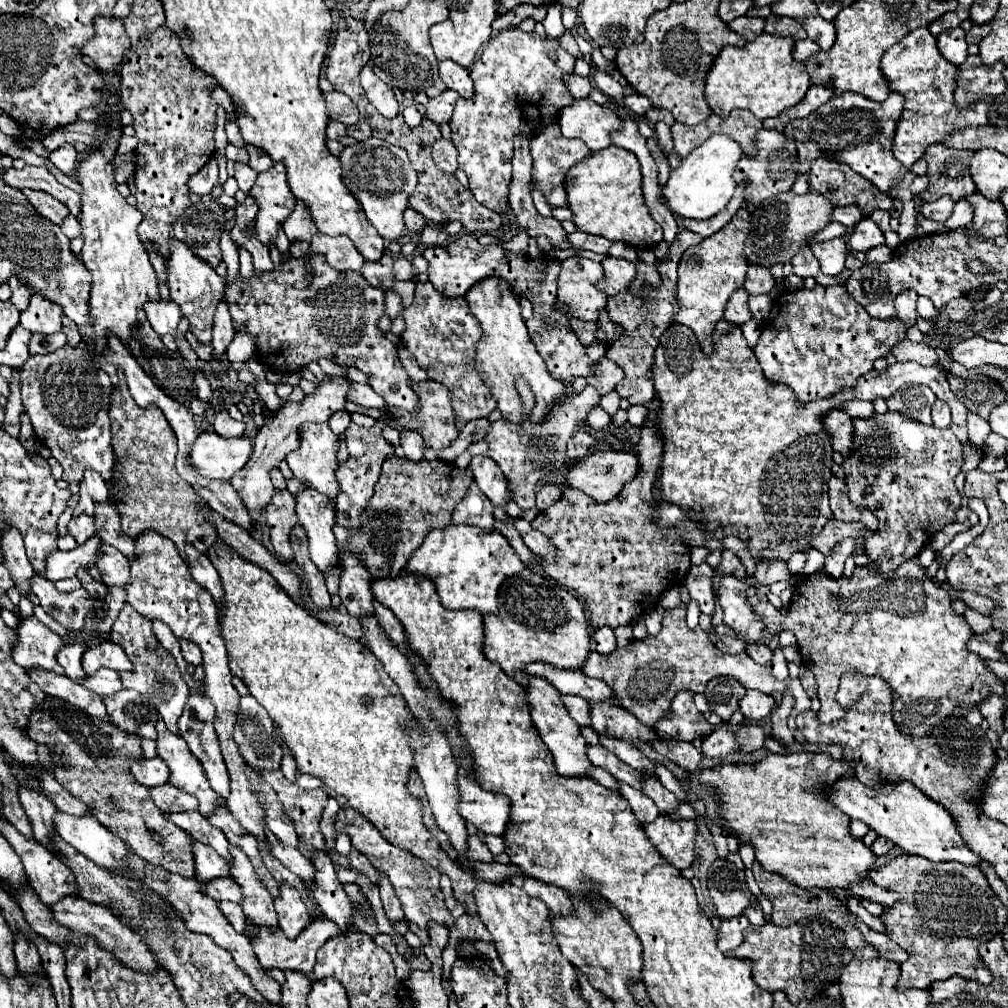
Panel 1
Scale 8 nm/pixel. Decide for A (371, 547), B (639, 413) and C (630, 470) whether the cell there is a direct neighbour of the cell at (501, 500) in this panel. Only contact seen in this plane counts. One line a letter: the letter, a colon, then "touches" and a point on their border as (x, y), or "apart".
A: touches (472, 473)
B: apart
C: apart

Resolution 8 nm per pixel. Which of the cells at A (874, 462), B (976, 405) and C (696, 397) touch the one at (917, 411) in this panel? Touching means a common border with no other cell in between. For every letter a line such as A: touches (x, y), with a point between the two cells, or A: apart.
A: touches (910, 418)
B: apart
C: touches (914, 383)

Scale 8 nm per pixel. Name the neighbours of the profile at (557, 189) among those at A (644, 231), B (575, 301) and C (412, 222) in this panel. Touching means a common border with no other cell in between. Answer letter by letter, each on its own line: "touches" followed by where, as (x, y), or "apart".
A: touches (565, 176)
B: apart
C: apart

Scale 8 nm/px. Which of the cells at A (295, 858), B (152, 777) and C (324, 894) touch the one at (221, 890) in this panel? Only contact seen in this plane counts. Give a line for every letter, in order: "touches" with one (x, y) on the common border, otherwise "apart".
A: apart
B: apart
C: apart

